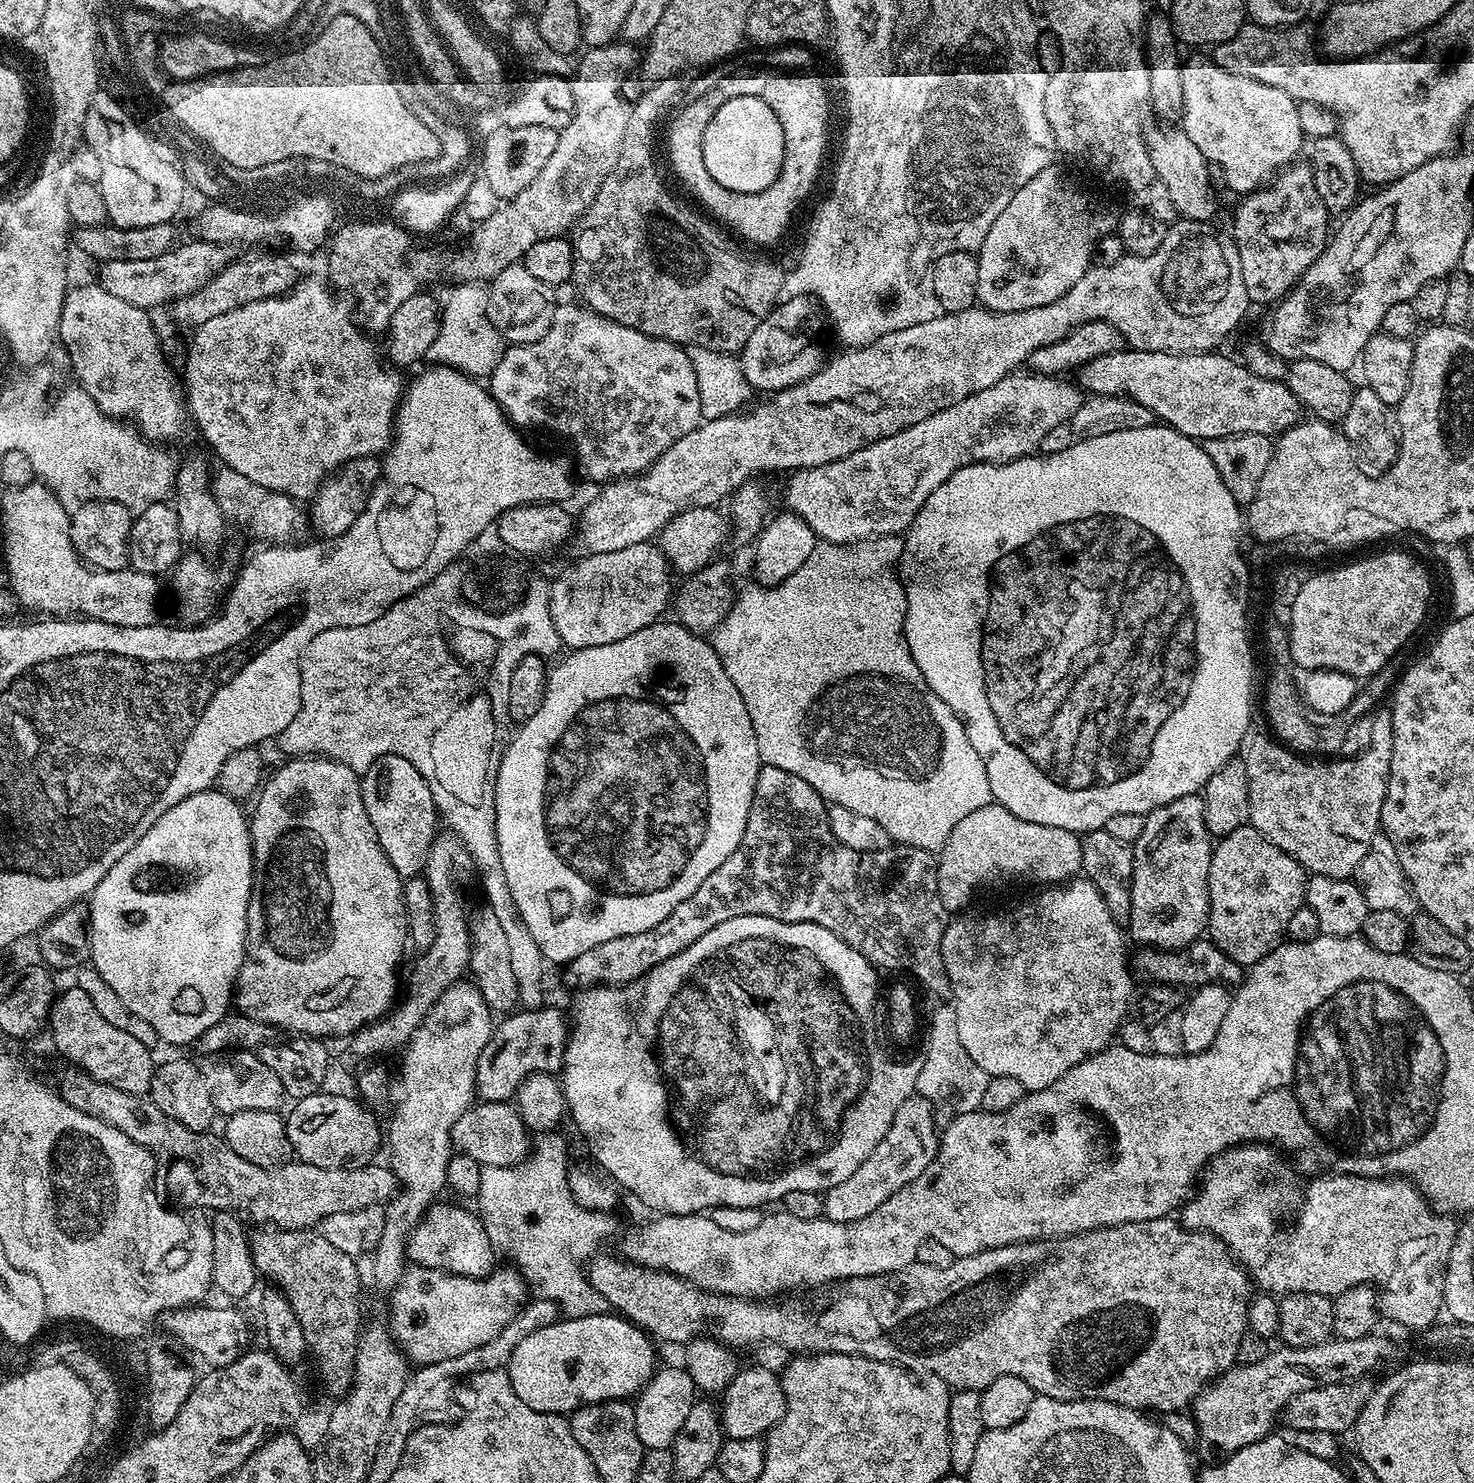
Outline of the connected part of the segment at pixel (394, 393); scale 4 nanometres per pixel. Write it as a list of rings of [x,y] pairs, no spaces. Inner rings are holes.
[[[300,280],[295,289],[286,296],[275,296],[262,302],[250,302],[246,306],[238,306],[238,310],[218,314],[220,320],[210,318],[212,324],[206,322],[191,333],[192,345],[189,346],[188,357],[184,360],[184,388],[188,391],[186,408],[191,419],[192,416],[196,419],[205,442],[224,459],[221,461],[227,467],[238,470],[238,474],[246,474],[250,482],[258,482],[258,486],[267,488],[269,492],[281,492],[297,502],[311,501],[320,485],[349,461],[376,458],[387,449],[392,443],[396,408],[406,387],[405,377],[400,377],[396,373],[399,371],[385,363],[381,353],[380,356],[376,353],[376,344],[371,340],[373,337],[362,330],[354,315],[353,305],[347,299],[335,300],[328,293],[327,286],[323,280]]]

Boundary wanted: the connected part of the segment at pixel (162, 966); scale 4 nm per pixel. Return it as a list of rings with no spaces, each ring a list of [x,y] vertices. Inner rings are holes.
[[[219,790],[206,792],[195,792],[190,794],[182,802],[170,806],[158,822],[138,838],[138,842],[98,882],[98,886],[92,891],[88,910],[88,950],[90,953],[91,967],[96,969],[102,978],[114,989],[114,994],[126,1002],[126,1010],[138,1014],[145,1022],[154,1026],[157,1037],[168,1044],[195,1045],[196,1040],[214,1022],[218,1022],[229,1011],[234,1000],[234,989],[240,975],[240,967],[244,964],[244,950],[248,943],[248,903],[252,897],[252,833],[250,831],[250,820],[243,812],[241,805],[231,800],[226,793]]]

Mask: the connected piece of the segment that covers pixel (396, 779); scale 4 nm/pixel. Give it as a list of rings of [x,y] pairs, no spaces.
[[[386,754],[362,773],[360,789],[362,806],[366,806],[366,814],[370,814],[370,826],[374,826],[374,834],[378,834],[378,842],[386,858],[390,858],[390,866],[398,870],[401,878],[421,875],[438,835],[436,803],[422,774],[418,774],[406,758]]]

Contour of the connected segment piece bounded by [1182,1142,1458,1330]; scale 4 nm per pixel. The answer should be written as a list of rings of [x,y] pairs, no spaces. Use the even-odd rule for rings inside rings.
[[[1245,1142],[1235,1148],[1228,1149],[1216,1156],[1203,1173],[1194,1198],[1183,1205],[1182,1223],[1185,1228],[1209,1232],[1217,1236],[1229,1252],[1240,1261],[1240,1265],[1248,1271],[1255,1287],[1268,1294],[1287,1294],[1290,1292],[1309,1292],[1333,1298],[1340,1296],[1359,1284],[1369,1284],[1378,1290],[1379,1311],[1389,1316],[1396,1324],[1404,1328],[1423,1330],[1433,1327],[1441,1319],[1444,1308],[1444,1275],[1448,1272],[1450,1250],[1456,1241],[1457,1221],[1451,1215],[1441,1214],[1420,1195],[1420,1189],[1407,1178],[1373,1178],[1370,1176],[1350,1176],[1347,1174],[1316,1174],[1303,1180],[1290,1165],[1284,1164],[1285,1157],[1275,1147],[1259,1142]]]

